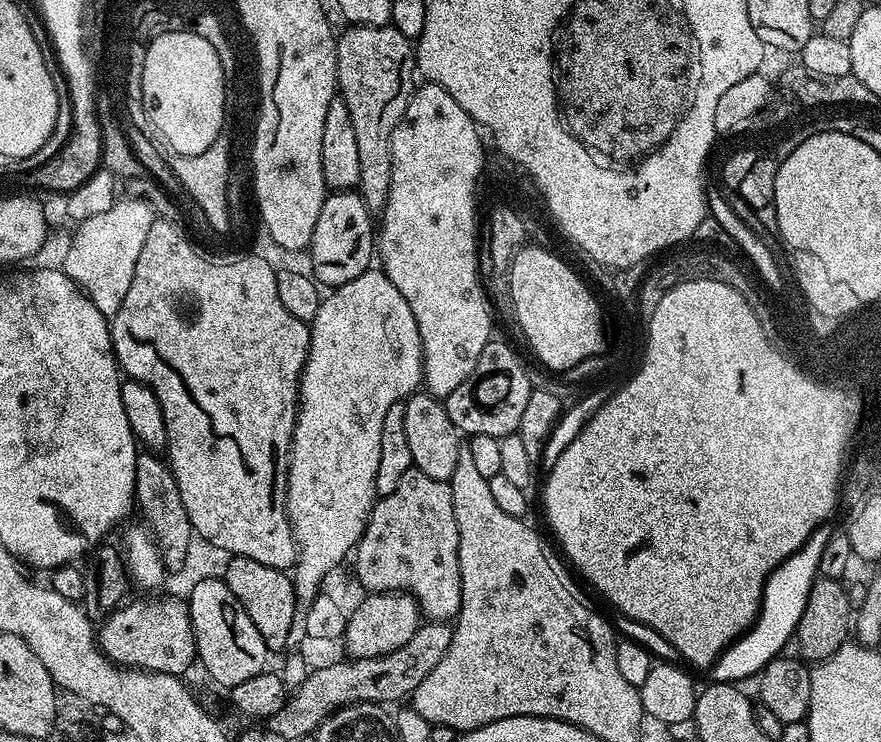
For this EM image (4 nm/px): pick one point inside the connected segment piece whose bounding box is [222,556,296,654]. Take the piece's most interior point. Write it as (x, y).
(267, 594)

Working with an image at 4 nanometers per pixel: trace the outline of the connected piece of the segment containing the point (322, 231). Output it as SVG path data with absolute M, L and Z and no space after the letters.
M359 191L325 195L322 210L318 210L318 222L314 222L314 234L306 249L306 256L312 259L311 275L329 289L358 278L371 265L368 263L374 260L374 218L368 213Z

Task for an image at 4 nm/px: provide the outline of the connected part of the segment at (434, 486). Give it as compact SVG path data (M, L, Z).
M411 468L398 481L398 487L385 496L379 497L368 516L368 525L359 544L354 549L356 568L354 575L369 593L407 592L420 605L421 613L429 621L455 621L460 614L462 586L460 585L460 563L458 562L458 522L454 518L454 498L449 481L430 478L422 470Z

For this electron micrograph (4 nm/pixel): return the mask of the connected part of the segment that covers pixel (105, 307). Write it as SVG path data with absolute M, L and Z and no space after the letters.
M120 198L110 210L75 225L76 233L64 252L62 271L88 293L90 302L98 306L103 316L111 318L118 314L118 306L122 306L122 298L126 298L126 290L130 290L134 266L138 266L138 254L142 254L142 245L146 242L146 234L150 234L153 219L152 208L146 206L146 202Z

